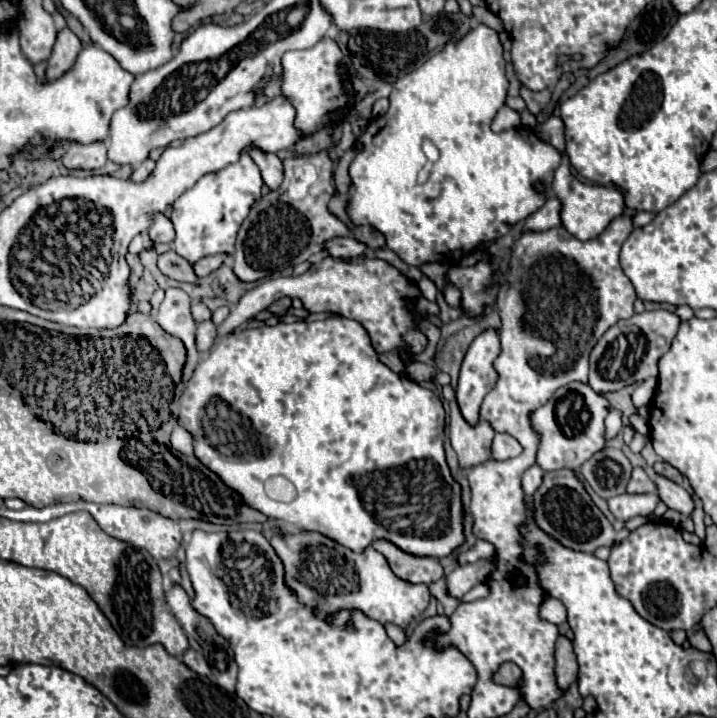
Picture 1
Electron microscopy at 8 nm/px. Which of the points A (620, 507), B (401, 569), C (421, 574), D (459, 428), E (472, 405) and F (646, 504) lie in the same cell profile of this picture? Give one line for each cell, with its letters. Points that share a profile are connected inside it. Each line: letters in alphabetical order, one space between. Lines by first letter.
A F
B C
D
E

